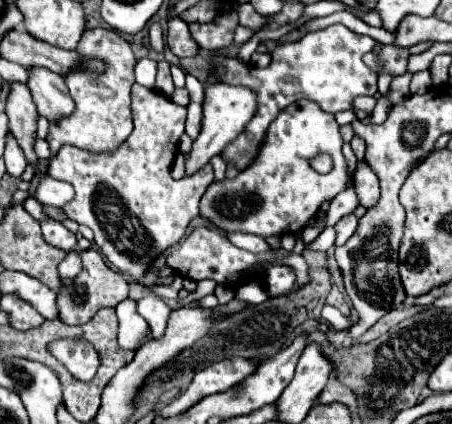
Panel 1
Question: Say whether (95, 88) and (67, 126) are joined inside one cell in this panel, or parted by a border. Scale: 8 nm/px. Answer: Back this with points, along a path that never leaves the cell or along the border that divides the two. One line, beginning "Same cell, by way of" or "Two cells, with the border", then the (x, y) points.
Same cell, by way of (84, 109)

